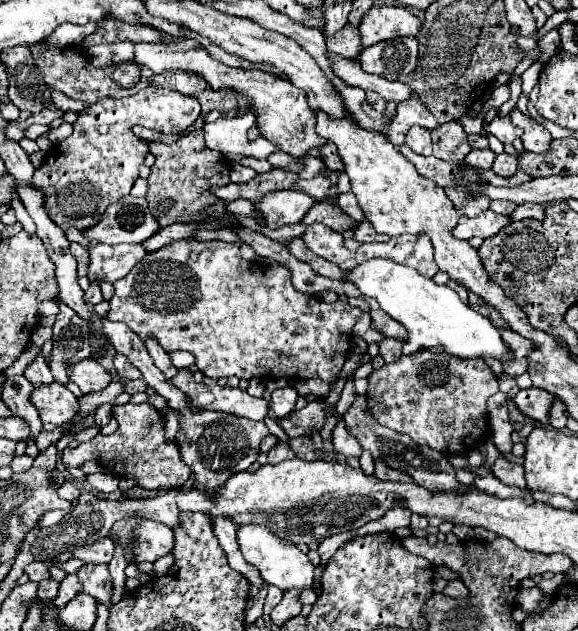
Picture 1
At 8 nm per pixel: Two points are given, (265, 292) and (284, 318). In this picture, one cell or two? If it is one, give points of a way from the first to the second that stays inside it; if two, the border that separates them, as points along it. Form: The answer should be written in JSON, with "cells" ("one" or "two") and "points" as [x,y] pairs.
{"cells":"one","points":[[261,316]]}

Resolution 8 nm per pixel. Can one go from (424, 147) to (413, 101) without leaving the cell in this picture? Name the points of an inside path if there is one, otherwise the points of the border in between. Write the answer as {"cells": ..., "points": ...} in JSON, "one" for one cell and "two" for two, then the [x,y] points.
{"cells":"two","points":[[404,144],[409,129],[412,129],[414,126],[419,126],[431,130]]}

